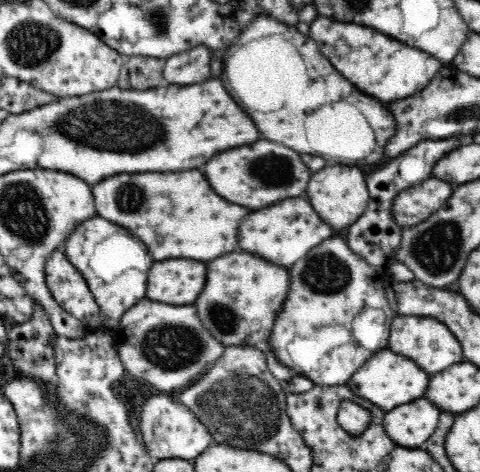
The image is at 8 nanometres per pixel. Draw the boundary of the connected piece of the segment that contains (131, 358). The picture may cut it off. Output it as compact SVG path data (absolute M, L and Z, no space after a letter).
M145 297L122 316L117 328L112 336L125 370L164 392L190 386L226 351L225 344L216 340L202 325L194 303L172 306Z

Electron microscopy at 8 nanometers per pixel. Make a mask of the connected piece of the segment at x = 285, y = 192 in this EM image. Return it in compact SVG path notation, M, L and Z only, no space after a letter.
M264 138L256 140L252 146L232 148L212 156L212 160L208 160L204 170L208 182L220 196L236 204L244 204L248 208L264 208L278 200L304 194L311 173L306 164L300 160L298 152L278 142L268 142Z

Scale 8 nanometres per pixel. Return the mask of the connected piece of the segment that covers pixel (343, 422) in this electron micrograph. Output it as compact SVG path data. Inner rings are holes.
M344 399L339 406L338 425L352 436L360 436L362 432L375 428L376 415L368 405L358 404L356 401Z

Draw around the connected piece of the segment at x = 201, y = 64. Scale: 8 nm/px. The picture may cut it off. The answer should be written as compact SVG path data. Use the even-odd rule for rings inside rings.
M205 46L190 48L187 52L180 52L178 56L166 59L163 68L163 80L167 85L188 86L201 84L206 78L212 77L210 72L211 51Z

